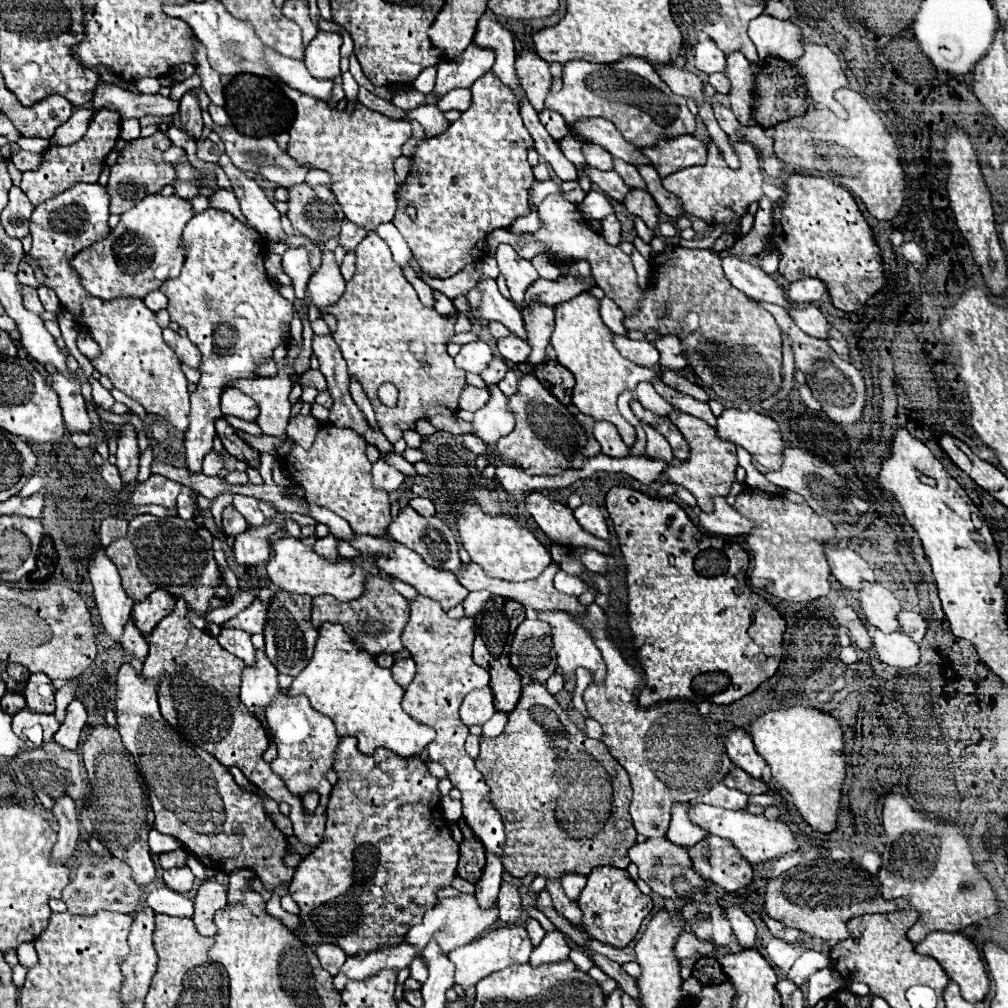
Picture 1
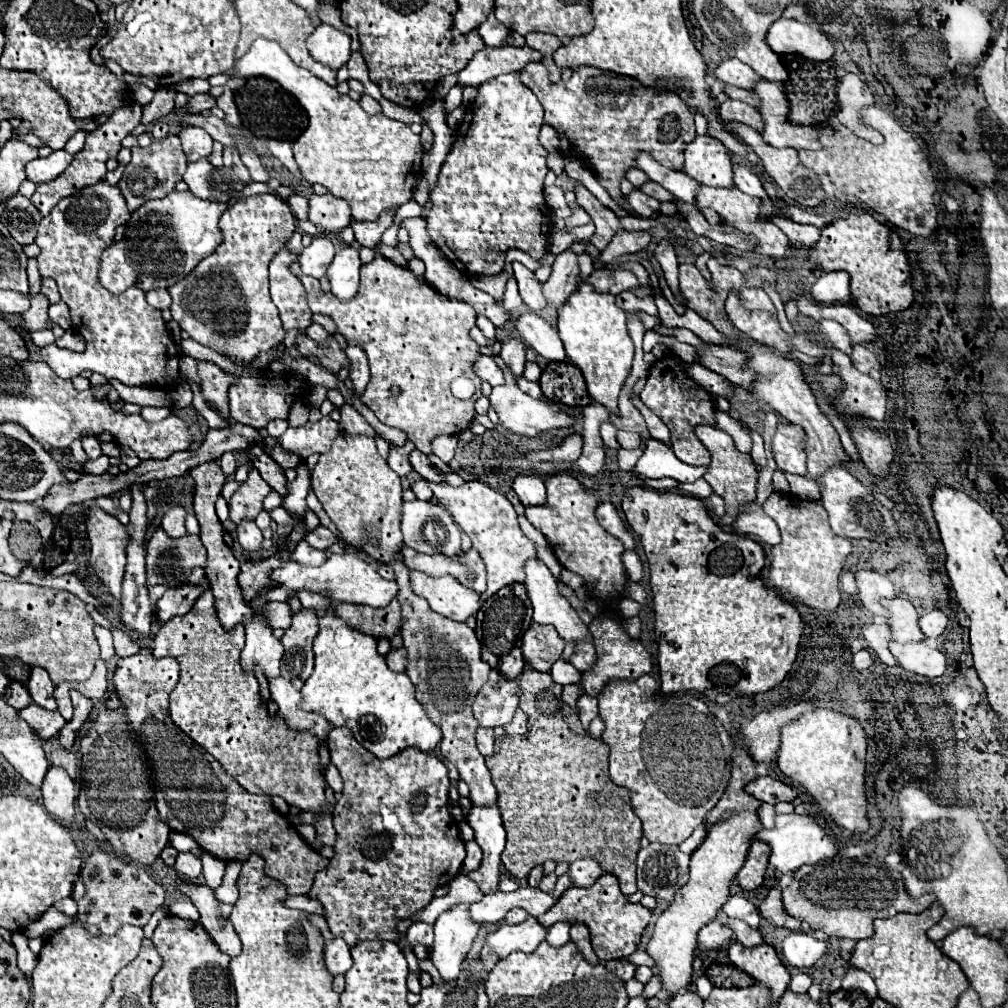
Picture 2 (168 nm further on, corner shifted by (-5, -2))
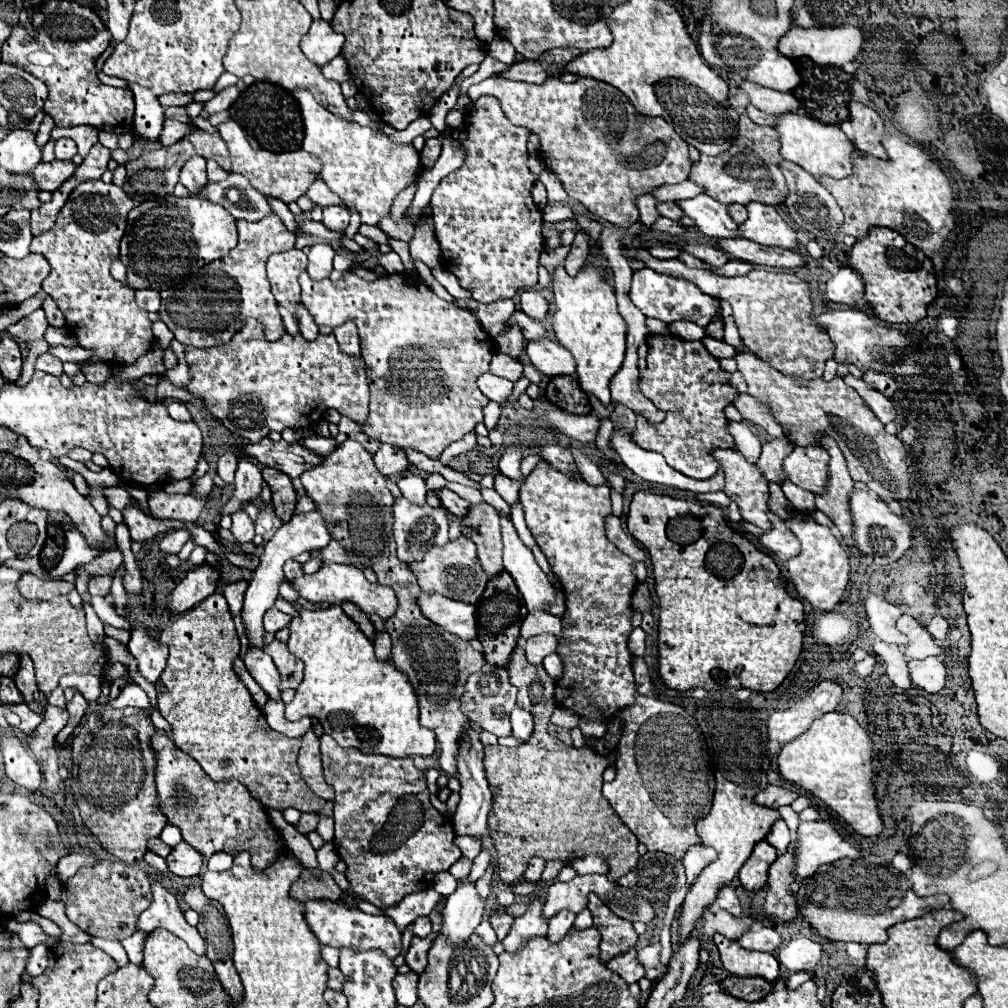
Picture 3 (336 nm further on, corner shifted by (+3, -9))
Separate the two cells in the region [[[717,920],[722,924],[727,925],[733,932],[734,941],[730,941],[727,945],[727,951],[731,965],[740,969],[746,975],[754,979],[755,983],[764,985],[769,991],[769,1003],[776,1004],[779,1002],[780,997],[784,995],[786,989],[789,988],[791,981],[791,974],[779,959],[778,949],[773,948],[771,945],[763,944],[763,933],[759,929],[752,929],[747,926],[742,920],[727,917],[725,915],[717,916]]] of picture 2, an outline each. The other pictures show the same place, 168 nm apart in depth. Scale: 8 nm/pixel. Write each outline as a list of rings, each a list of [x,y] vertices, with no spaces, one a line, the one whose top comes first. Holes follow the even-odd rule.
[[[722,914],[717,916],[717,920],[727,925],[733,932],[734,941],[744,945],[744,947],[754,947],[763,944],[763,933],[759,929],[750,928],[744,921],[736,920]]]
[[[730,941],[727,949],[731,965],[749,975],[755,983],[764,985],[769,991],[770,1004],[779,1002],[789,988],[791,974],[779,959],[778,949],[769,944],[744,947],[735,941]]]

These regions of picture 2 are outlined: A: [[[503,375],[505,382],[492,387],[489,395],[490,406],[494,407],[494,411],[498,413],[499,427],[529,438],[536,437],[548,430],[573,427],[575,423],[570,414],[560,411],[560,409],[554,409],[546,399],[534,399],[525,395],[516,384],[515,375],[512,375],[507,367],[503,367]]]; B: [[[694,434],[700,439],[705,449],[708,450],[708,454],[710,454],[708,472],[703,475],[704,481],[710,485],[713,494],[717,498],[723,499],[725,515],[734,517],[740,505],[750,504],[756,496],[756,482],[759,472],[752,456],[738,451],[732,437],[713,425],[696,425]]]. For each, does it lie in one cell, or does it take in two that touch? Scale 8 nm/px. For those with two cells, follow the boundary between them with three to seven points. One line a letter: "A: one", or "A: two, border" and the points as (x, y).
A: one
B: one

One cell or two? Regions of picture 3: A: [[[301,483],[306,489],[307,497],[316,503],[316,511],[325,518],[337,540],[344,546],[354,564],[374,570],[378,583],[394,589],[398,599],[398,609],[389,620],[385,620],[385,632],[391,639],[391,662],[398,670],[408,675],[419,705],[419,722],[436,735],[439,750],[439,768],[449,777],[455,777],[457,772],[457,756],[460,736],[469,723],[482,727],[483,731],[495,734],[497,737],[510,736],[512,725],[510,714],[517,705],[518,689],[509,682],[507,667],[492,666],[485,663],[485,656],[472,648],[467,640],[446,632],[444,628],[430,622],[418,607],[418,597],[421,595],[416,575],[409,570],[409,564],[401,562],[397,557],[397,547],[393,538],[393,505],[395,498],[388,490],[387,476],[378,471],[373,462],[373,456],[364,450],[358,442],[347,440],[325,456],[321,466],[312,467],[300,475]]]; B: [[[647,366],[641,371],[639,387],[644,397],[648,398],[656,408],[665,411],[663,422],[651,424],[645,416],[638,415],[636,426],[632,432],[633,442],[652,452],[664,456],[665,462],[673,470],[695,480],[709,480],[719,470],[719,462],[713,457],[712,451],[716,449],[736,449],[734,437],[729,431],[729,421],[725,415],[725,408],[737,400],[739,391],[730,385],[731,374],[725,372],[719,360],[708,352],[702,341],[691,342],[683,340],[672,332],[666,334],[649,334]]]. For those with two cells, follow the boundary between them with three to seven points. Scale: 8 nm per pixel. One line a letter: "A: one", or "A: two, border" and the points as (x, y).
A: two, border (485, 663), (467, 678), (459, 698), (460, 710), (470, 721)
B: one

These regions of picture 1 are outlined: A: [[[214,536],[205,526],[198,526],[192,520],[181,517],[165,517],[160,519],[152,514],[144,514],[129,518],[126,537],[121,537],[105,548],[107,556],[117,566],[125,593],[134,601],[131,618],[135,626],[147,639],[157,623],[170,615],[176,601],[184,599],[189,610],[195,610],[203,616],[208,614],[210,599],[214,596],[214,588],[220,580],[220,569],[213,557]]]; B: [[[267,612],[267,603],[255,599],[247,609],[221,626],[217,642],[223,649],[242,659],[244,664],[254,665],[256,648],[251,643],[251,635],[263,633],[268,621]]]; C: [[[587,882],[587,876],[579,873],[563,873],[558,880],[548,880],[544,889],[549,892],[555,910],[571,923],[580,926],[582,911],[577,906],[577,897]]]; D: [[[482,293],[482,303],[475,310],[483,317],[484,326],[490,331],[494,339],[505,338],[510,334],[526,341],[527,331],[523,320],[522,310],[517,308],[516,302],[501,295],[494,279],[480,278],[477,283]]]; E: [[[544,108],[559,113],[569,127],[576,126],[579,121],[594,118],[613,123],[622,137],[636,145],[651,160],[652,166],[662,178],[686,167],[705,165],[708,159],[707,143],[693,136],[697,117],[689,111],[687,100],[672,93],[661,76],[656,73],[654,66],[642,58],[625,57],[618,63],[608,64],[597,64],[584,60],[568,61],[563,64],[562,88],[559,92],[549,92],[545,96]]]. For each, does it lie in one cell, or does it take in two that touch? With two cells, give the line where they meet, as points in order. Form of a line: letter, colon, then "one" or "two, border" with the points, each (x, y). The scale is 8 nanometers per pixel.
A: two, border (177, 599), (163, 588), (157, 588), (149, 596), (134, 602)
B: two, border (221, 626), (236, 627), (245, 630), (250, 635)
C: two, border (558, 880), (565, 895), (576, 902)
D: two, border (485, 322), (497, 320), (510, 333)
E: two, border (692, 135), (686, 134), (670, 139), (662, 139), (655, 146), (645, 147), (642, 150)

